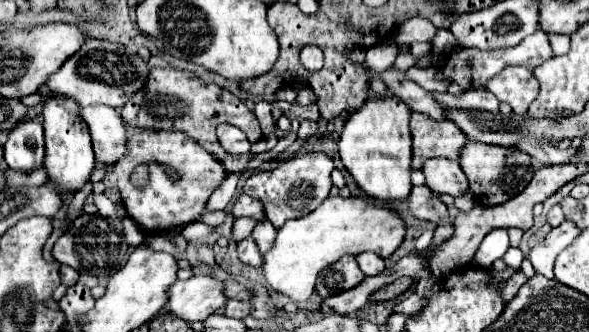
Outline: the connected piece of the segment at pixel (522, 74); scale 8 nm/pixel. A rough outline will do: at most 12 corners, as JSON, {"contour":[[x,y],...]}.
{"contour":[[525,67],[503,69],[487,89],[513,113],[525,115],[539,95]]}

